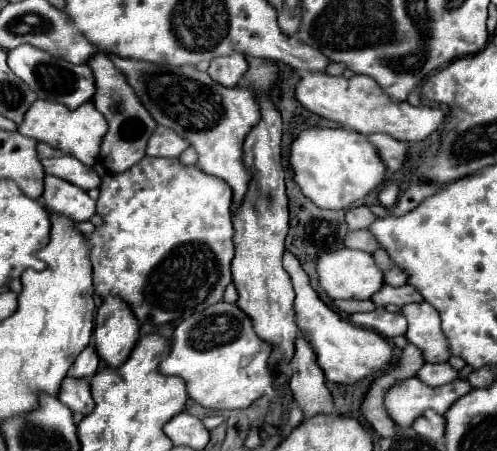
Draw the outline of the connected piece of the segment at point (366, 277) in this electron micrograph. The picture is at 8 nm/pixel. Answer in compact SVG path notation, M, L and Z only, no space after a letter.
M338 248L338 252L326 252L326 256L320 256L318 280L332 300L338 300L338 298L368 300L372 298L374 292L378 292L384 286L384 274L376 266L374 256L362 250L352 250L352 248Z

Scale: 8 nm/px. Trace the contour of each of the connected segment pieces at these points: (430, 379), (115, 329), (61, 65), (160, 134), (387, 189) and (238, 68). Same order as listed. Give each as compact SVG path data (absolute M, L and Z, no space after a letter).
M448 362L444 364L424 364L418 372L418 378L424 380L428 386L444 386L450 384L450 380L458 380L460 372L452 368Z
M118 294L104 298L94 326L96 352L108 366L118 368L118 364L124 364L126 356L132 352L140 336L138 330L140 322Z
M20 44L18 48L8 50L8 66L18 78L26 80L26 84L30 84L30 88L34 88L38 98L60 102L60 104L66 104L68 108L78 108L80 104L92 100L92 96L96 92L96 86L94 86L96 80L94 80L94 74L88 64L74 66L74 64L54 58L48 52L34 48L30 44Z
M158 126L148 140L148 156L162 156L162 158L178 158L188 148L188 140L178 136L174 130Z
M386 184L386 186L380 190L380 202L382 202L386 208L392 208L392 206L394 206L396 196L398 196L398 184Z
M232 52L230 56L214 58L208 68L208 74L212 80L216 80L222 86L236 86L246 70L248 70L248 62L244 54Z

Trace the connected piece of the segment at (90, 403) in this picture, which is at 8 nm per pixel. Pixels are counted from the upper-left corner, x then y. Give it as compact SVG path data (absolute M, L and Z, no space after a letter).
M62 380L58 400L66 404L72 412L80 412L82 416L88 416L94 412L96 402L90 396L88 380Z

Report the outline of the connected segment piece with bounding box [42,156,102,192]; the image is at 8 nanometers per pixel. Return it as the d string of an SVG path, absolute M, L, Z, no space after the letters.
M60 156L60 158L46 158L42 160L42 166L46 170L46 174L58 176L82 190L92 190L98 188L102 178L98 176L98 172L90 166L84 166L80 160L72 158L72 156Z

